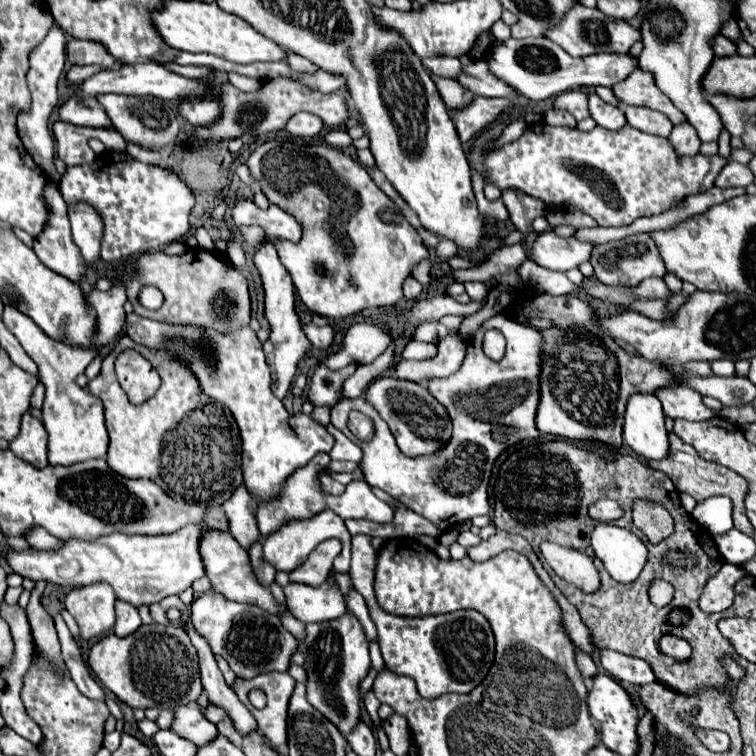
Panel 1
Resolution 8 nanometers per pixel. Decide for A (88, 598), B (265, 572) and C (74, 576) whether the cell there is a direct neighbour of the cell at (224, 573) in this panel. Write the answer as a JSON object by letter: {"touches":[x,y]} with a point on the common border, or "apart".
{"A":"apart","B":{"touches":[253,573]},"C":{"touches":[199,541]}}

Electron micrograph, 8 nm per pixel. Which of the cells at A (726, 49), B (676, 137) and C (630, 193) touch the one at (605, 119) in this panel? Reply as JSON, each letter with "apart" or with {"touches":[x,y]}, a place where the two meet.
{"A":"apart","B":"apart","C":{"touches":[611,130]}}

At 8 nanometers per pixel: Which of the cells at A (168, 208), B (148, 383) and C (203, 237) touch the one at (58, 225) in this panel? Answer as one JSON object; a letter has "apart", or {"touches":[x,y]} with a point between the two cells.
{"A":{"touches":[62,196]},"B":"apart","C":"apart"}

